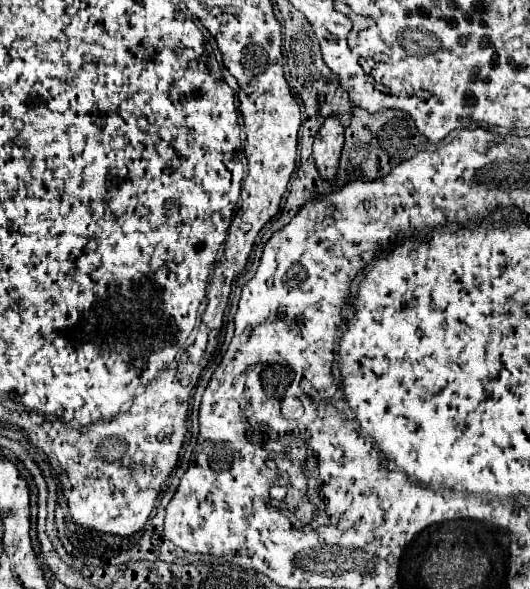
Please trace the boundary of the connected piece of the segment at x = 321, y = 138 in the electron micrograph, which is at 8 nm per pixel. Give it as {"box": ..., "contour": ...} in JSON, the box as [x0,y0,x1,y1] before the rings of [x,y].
{"box":[313,117,343,181],"contour":[[[329,117],[315,135],[313,143],[313,159],[323,181],[335,181],[341,147],[343,147],[343,127],[339,119]]]}

